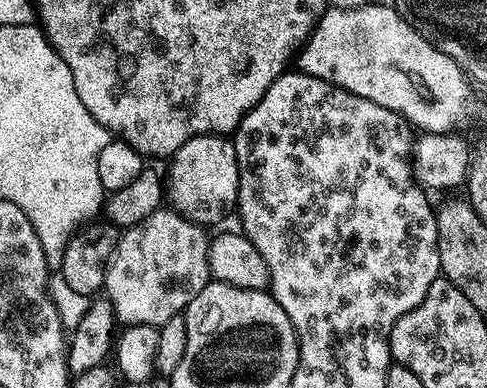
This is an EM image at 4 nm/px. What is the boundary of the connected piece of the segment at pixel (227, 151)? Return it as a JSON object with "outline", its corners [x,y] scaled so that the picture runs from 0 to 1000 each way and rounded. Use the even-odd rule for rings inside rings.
{"outline":[[[456,348],[407,351],[388,366],[380,366],[380,376],[372,376],[359,389],[359,399],[349,405],[343,433],[343,454],[339,443],[339,505],[347,518],[349,534],[368,554],[384,559],[388,567],[400,570],[411,582],[427,582],[425,577],[441,577],[458,557],[464,536],[480,539],[491,510],[491,430],[487,428],[487,402],[483,397],[480,369],[466,371]]]}

